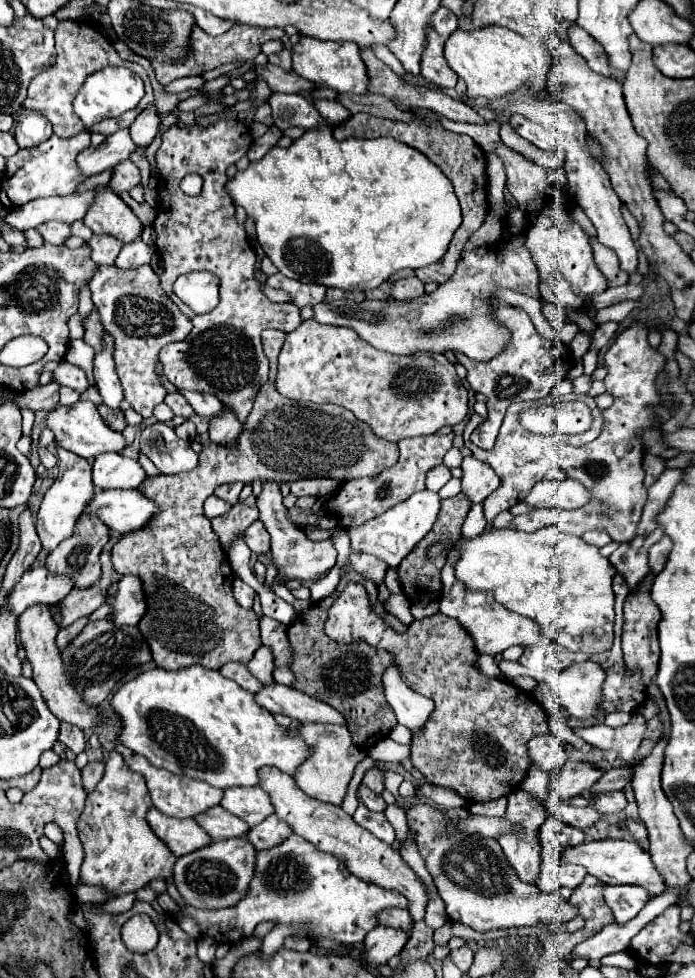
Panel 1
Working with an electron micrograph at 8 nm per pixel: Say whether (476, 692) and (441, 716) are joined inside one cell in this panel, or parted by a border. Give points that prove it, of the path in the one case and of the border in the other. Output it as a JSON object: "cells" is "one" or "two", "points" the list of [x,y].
{"cells":"one","points":[[456,698]]}

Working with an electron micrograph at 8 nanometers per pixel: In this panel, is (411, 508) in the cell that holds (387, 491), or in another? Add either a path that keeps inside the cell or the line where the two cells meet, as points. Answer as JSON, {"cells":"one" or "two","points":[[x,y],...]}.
{"cells":"two","points":[[347,530],[364,525],[370,519],[388,511],[390,507],[406,501],[414,493],[426,489]]}

